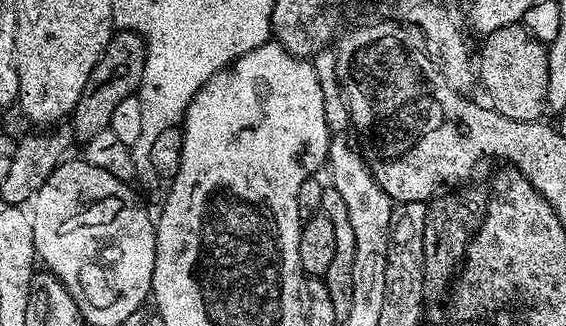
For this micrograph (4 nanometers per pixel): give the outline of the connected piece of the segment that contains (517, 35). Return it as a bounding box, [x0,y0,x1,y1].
[478,23,548,121]

